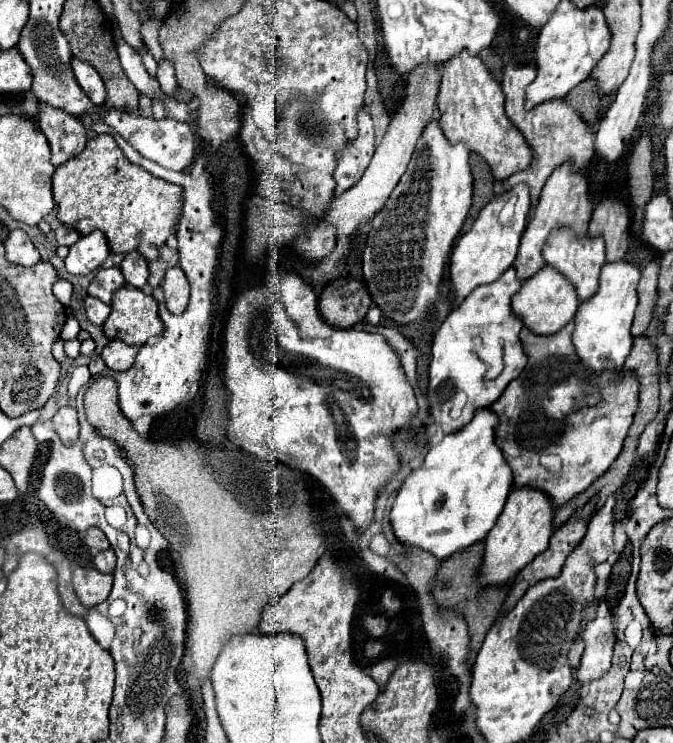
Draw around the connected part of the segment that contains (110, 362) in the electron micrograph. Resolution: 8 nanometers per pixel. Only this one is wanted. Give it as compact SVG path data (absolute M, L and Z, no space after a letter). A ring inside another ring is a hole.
M111 341L101 357L105 361L105 365L111 369L111 371L125 371L125 369L131 369L133 367L133 361L139 353L139 347L133 347L133 345L125 345L123 341Z

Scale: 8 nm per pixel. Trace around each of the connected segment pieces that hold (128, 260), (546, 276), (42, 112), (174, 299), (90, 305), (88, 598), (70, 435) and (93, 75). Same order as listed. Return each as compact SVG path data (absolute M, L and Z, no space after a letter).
M131 251L125 255L123 263L121 263L121 271L125 275L127 285L141 289L147 283L149 277L149 269L147 269L147 259L143 255L139 255L137 251Z
M545 265L531 279L523 281L521 289L513 295L511 307L515 317L519 317L527 329L531 329L537 335L553 335L575 317L579 299L577 293L573 291L573 285L557 269Z
M39 101L37 127L45 133L49 141L51 161L55 167L65 163L65 159L79 155L87 143L85 127L77 117L43 101Z
M173 267L165 273L163 277L163 293L165 293L165 303L167 303L167 309L175 315L183 313L187 309L187 303L189 303L189 297L191 297L191 287L189 287L189 281L183 273L181 267Z
M87 297L85 299L85 313L87 313L87 317L93 325L103 325L105 319L109 317L109 313L111 313L111 307L107 303L99 301L99 299Z
M77 567L73 571L73 589L85 607L95 607L111 593L113 575L99 573L93 567Z
M61 407L53 417L53 425L63 445L73 445L77 441L79 421L77 421L77 411L73 407Z
M71 57L71 69L75 73L75 79L79 87L85 91L85 95L91 99L93 105L103 105L105 101L105 85L99 77L99 73L85 61Z

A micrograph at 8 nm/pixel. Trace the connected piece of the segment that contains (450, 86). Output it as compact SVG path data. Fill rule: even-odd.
M461 53L453 57L441 69L441 91L437 95L439 113L441 113L441 127L451 143L465 141L469 151L479 153L491 168L495 179L503 181L517 171L523 171L531 159L531 147L523 139L517 127L505 117L505 95L501 85L491 77L483 61L475 55ZM473 99L481 99L473 103Z

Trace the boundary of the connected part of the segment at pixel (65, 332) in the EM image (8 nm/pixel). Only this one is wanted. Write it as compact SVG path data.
M69 317L69 319L65 321L63 329L61 329L61 339L65 339L65 341L67 341L67 339L75 339L79 331L81 331L81 327L79 327L77 319L75 319L75 317Z

